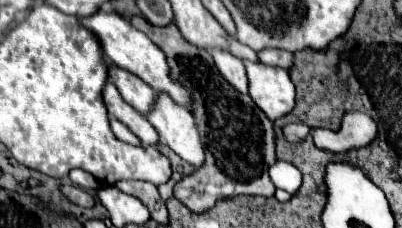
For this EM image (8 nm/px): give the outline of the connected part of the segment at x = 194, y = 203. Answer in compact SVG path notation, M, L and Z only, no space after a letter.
M134 16L132 24L166 54L170 76L186 86L192 96L192 114L200 132L206 160L200 168L194 170L194 174L184 176L174 186L174 196L192 212L204 212L212 208L216 200L232 198L238 194L274 196L276 188L268 176L268 168L276 162L272 120L254 104L250 94L242 94L224 82L212 54L184 40L176 22L156 28L146 18Z

